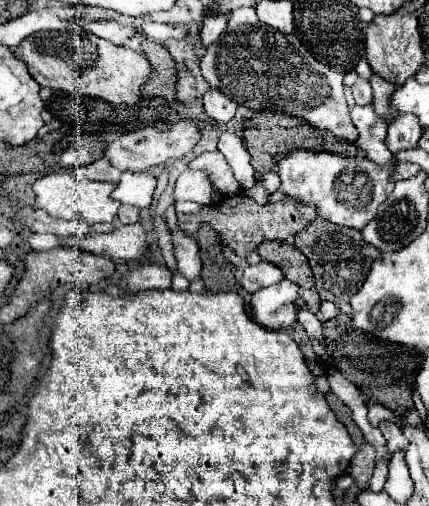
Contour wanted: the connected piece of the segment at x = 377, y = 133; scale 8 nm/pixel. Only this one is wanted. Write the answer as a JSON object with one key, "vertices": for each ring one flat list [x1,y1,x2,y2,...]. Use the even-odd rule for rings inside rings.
{"vertices":[[353,106,351,118,359,132,357,148,361,148,377,166,385,166,385,162,391,162,393,154,385,146,387,124,375,114,373,106]]}

